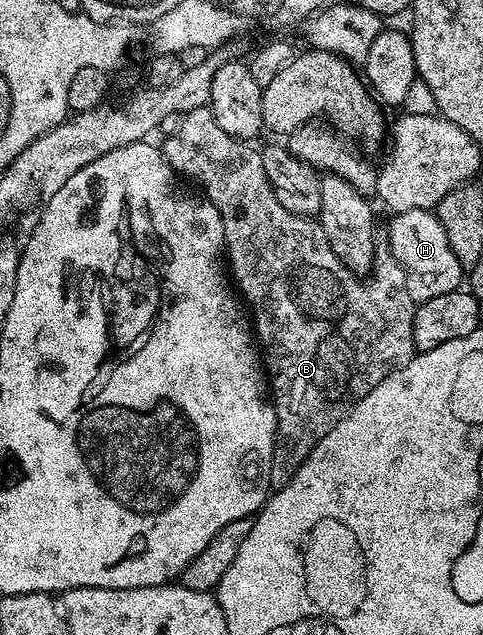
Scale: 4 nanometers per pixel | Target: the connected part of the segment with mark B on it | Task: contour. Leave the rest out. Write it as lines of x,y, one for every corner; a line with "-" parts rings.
207,106
197,108
193,112
182,115
178,122
179,127
164,142
161,142
163,158
173,167
175,173
186,179
188,183
200,182
204,190
202,190
202,193
207,201
215,205
221,216
225,258
229,263
234,285
249,307
249,314
253,319
253,333
261,347
262,357
265,359
265,373
269,379
269,394
275,403
275,425
277,427
277,438
281,444
276,445
275,454
271,458
271,485
278,488
291,479
295,469
305,461
313,447
346,416
347,411
360,398
364,398
370,390
377,388
377,384
381,384
381,380
385,380
385,376
390,374
387,373
387,366
367,366
367,358
363,358
363,354
359,354
359,350
363,350
363,338
359,338
359,334
355,334
355,330
351,330
351,326
355,326
355,322
351,322
351,271
345,268
345,264
341,264
341,260
333,252
333,248
318,221
315,218
302,218
299,214
289,212
289,208
285,208
280,204
277,196
273,196
273,188
265,176
265,168
257,164
257,150
251,147
254,145
229,136
229,132
223,131
221,124
217,124
210,108

